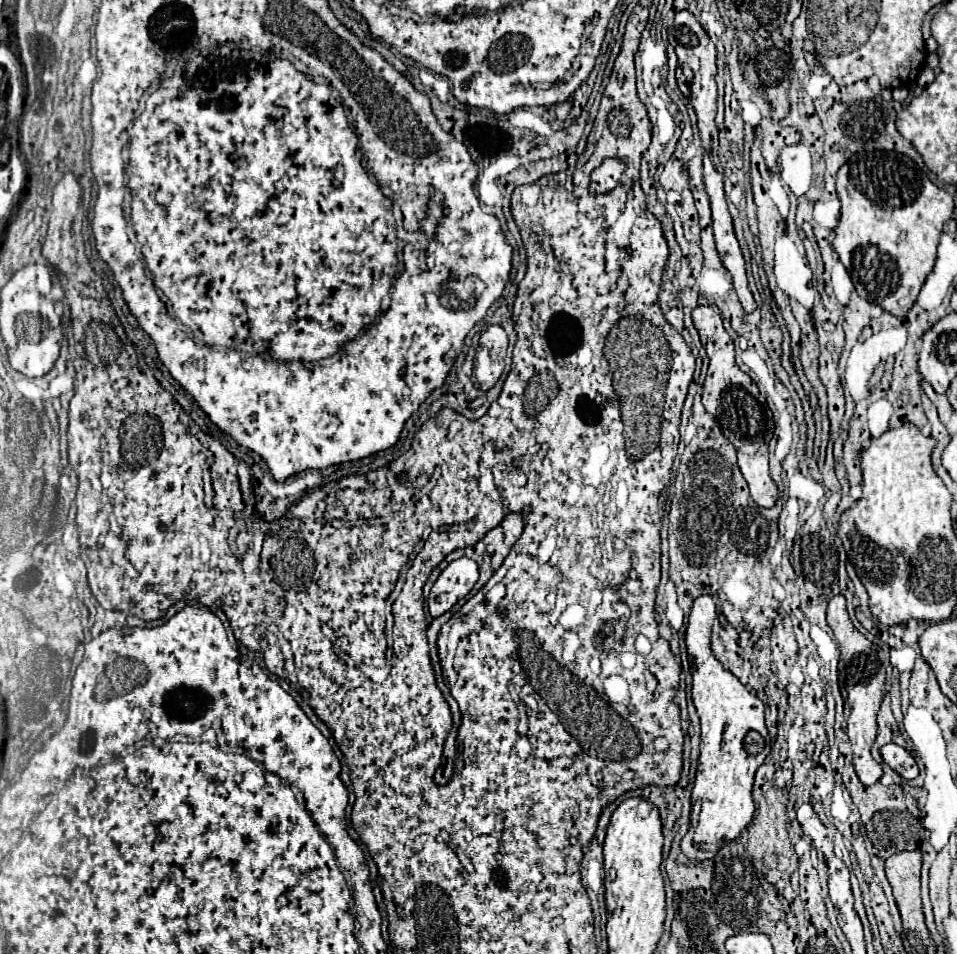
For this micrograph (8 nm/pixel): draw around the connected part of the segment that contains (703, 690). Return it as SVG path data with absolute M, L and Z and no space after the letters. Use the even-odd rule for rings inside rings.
M700 595L688 617L686 627L686 647L692 663L692 701L702 723L702 743L700 743L700 765L696 773L696 783L692 791L692 803L700 801L700 813L694 825L690 825L686 837L682 839L682 853L688 859L704 861L712 859L716 851L706 853L704 845L720 847L722 841L732 841L740 837L744 827L752 821L754 799L752 785L756 769L768 755L768 749L756 757L744 751L744 735L754 729L762 737L768 737L764 725L764 703L752 695L730 671L726 671L710 649L710 631L716 619L716 607L710 595Z

